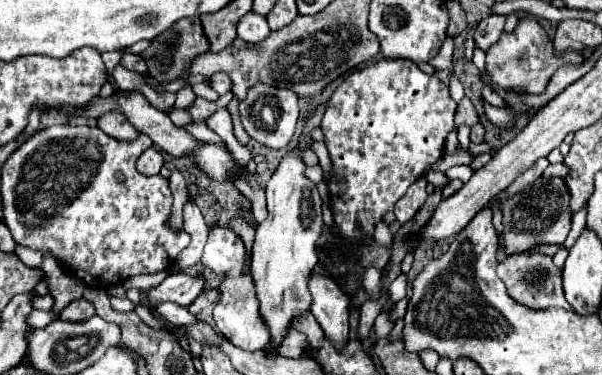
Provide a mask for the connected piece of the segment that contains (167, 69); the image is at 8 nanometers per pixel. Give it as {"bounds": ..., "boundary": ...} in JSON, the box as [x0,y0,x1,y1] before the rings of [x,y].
{"bounds":[142,17,210,81],"boundary":[[[200,17],[176,21],[164,35],[152,39],[152,45],[142,53],[148,63],[148,75],[156,81],[174,81],[184,73],[192,55],[204,53],[210,47]]]}

